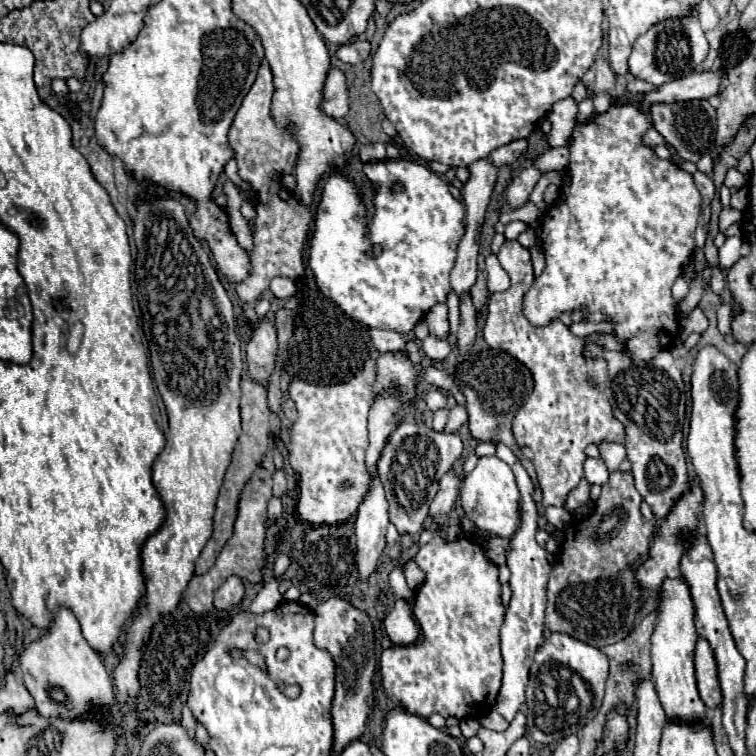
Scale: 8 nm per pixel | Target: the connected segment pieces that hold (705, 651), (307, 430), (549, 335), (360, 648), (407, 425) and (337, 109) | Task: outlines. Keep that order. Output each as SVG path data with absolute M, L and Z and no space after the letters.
M705 638L697 640L695 646L695 676L697 676L697 688L701 694L701 700L707 708L717 708L721 704L721 688L717 680L717 664L713 658L713 652Z
M373 350L363 368L353 372L349 380L337 384L311 384L305 380L293 380L289 386L289 396L297 406L297 420L291 426L289 442L289 464L299 474L299 500L297 516L301 522L323 526L323 524L343 524L357 516L357 510L371 490L373 474L365 466L365 452L369 446L367 416L375 400L373 384L377 380L377 358L381 352Z
M505 242L497 258L511 278L511 288L489 296L489 314L483 328L485 342L495 350L509 352L533 372L535 388L513 418L513 436L519 446L527 446L535 454L533 466L543 490L541 504L565 506L567 494L583 478L583 464L587 460L585 448L601 440L625 440L623 426L613 418L609 402L603 396L607 362L601 356L587 358L583 352L587 342L577 338L561 320L543 328L535 328L523 320L521 298L529 284L533 284L531 254L525 246Z
M329 598L315 610L315 644L331 652L337 666L335 698L331 706L333 716L333 752L339 754L349 742L361 738L367 716L373 708L373 672L375 672L375 644L373 626L367 614L355 610L347 600Z
M403 420L389 436L377 462L377 474L387 494L389 520L397 526L399 534L413 536L423 528L429 504L437 494L439 480L453 468L461 452L463 442L457 434L435 432L433 428L427 428L423 422L415 420Z
M329 70L325 86L323 86L321 110L335 120L341 120L347 114L349 110L347 84L345 84L345 76L341 70Z

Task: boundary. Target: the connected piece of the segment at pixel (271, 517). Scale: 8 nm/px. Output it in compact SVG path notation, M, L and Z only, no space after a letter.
M273 496L267 506L268 520L274 522L281 516L282 512L283 504L281 499Z

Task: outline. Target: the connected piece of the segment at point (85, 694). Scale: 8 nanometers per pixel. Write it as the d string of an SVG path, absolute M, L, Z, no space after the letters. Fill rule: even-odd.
M57 608L49 630L19 654L19 668L23 672L25 688L33 696L35 708L41 716L73 718L89 710L101 712L113 704L111 676L107 674L101 656L83 638L81 626L69 608ZM55 690L65 694L65 702L53 698Z

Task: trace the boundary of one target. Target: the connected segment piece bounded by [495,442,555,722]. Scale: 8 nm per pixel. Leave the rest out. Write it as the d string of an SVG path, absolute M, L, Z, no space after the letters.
M501 442L497 446L497 458L501 458L505 464L511 466L515 474L515 482L521 494L519 500L519 528L511 536L509 548L507 548L507 566L511 570L509 586L513 590L511 604L505 614L505 622L501 628L501 654L503 654L503 686L499 690L499 698L495 708L511 722L513 716L519 712L521 704L525 702L525 686L529 678L529 666L533 662L533 652L543 644L543 616L545 616L545 588L547 578L553 568L555 558L547 554L537 542L535 534L539 528L539 510L533 500L533 482L527 474L527 470L521 466L519 458Z

